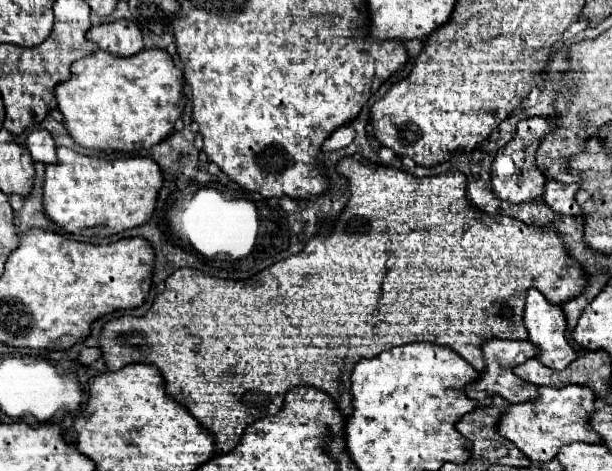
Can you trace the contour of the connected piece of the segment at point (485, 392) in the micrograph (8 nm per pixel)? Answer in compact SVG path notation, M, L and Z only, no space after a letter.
M491 339L483 345L483 357L487 361L487 369L481 373L481 379L469 387L465 387L465 393L469 399L475 399L483 405L493 405L493 397L499 395L503 399L507 399L509 403L525 403L525 401L535 401L539 397L537 385L529 385L525 381L521 381L521 377L517 377L513 373L513 367L521 365L527 359L533 359L541 353L541 349L537 345L533 345L531 341L505 341L505 339Z

